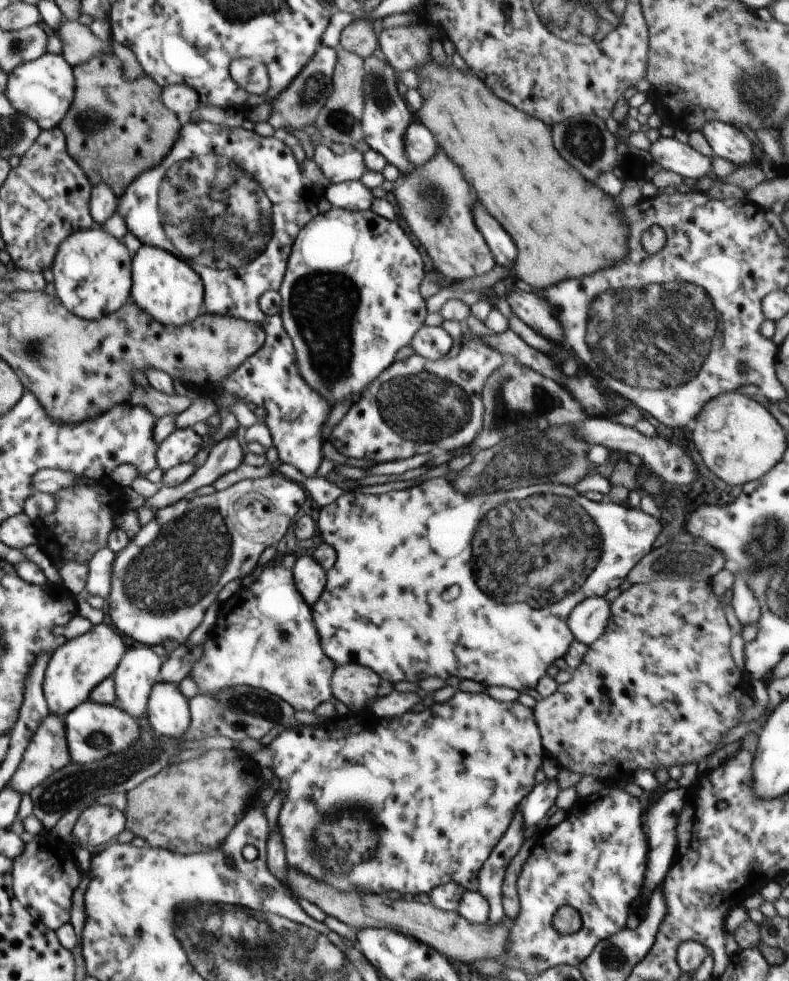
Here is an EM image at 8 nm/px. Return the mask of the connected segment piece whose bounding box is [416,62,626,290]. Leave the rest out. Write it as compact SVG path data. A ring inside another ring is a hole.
M428 62L416 72L420 76L418 90L424 100L417 114L420 122L434 134L440 150L462 170L478 200L506 228L506 232L518 246L516 266L510 272L504 272L508 285L514 276L516 285L521 284L531 290L544 290L546 286L550 286L550 282L556 284L560 280L566 280L566 276L586 276L602 268L602 264L610 264L610 260L620 260L624 256L626 228L614 212L614 208L619 207L618 199L610 196L610 200L604 192L600 194L596 186L582 180L582 176L578 176L578 172L574 172L566 164L566 160L558 156L550 138L551 127L498 100L472 71L464 72L452 64L442 66L436 62Z

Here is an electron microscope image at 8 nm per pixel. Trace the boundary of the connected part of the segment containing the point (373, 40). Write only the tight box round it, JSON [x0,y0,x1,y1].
[339,19,379,59]

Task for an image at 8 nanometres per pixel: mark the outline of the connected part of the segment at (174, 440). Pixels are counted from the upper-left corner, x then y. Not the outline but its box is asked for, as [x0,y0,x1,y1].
[157,427,205,472]

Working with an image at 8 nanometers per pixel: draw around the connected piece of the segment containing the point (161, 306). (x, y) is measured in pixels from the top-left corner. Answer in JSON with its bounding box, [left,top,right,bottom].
[133,245,204,326]

